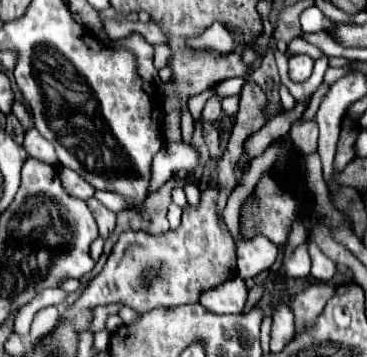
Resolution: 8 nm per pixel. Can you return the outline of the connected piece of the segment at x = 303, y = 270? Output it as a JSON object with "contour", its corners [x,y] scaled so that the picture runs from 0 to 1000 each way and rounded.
{"contour":[[[839,683],[812,689],[790,723],[774,723],[768,751],[779,756],[779,773],[796,782],[839,779],[845,773],[845,711],[839,711]]]}

